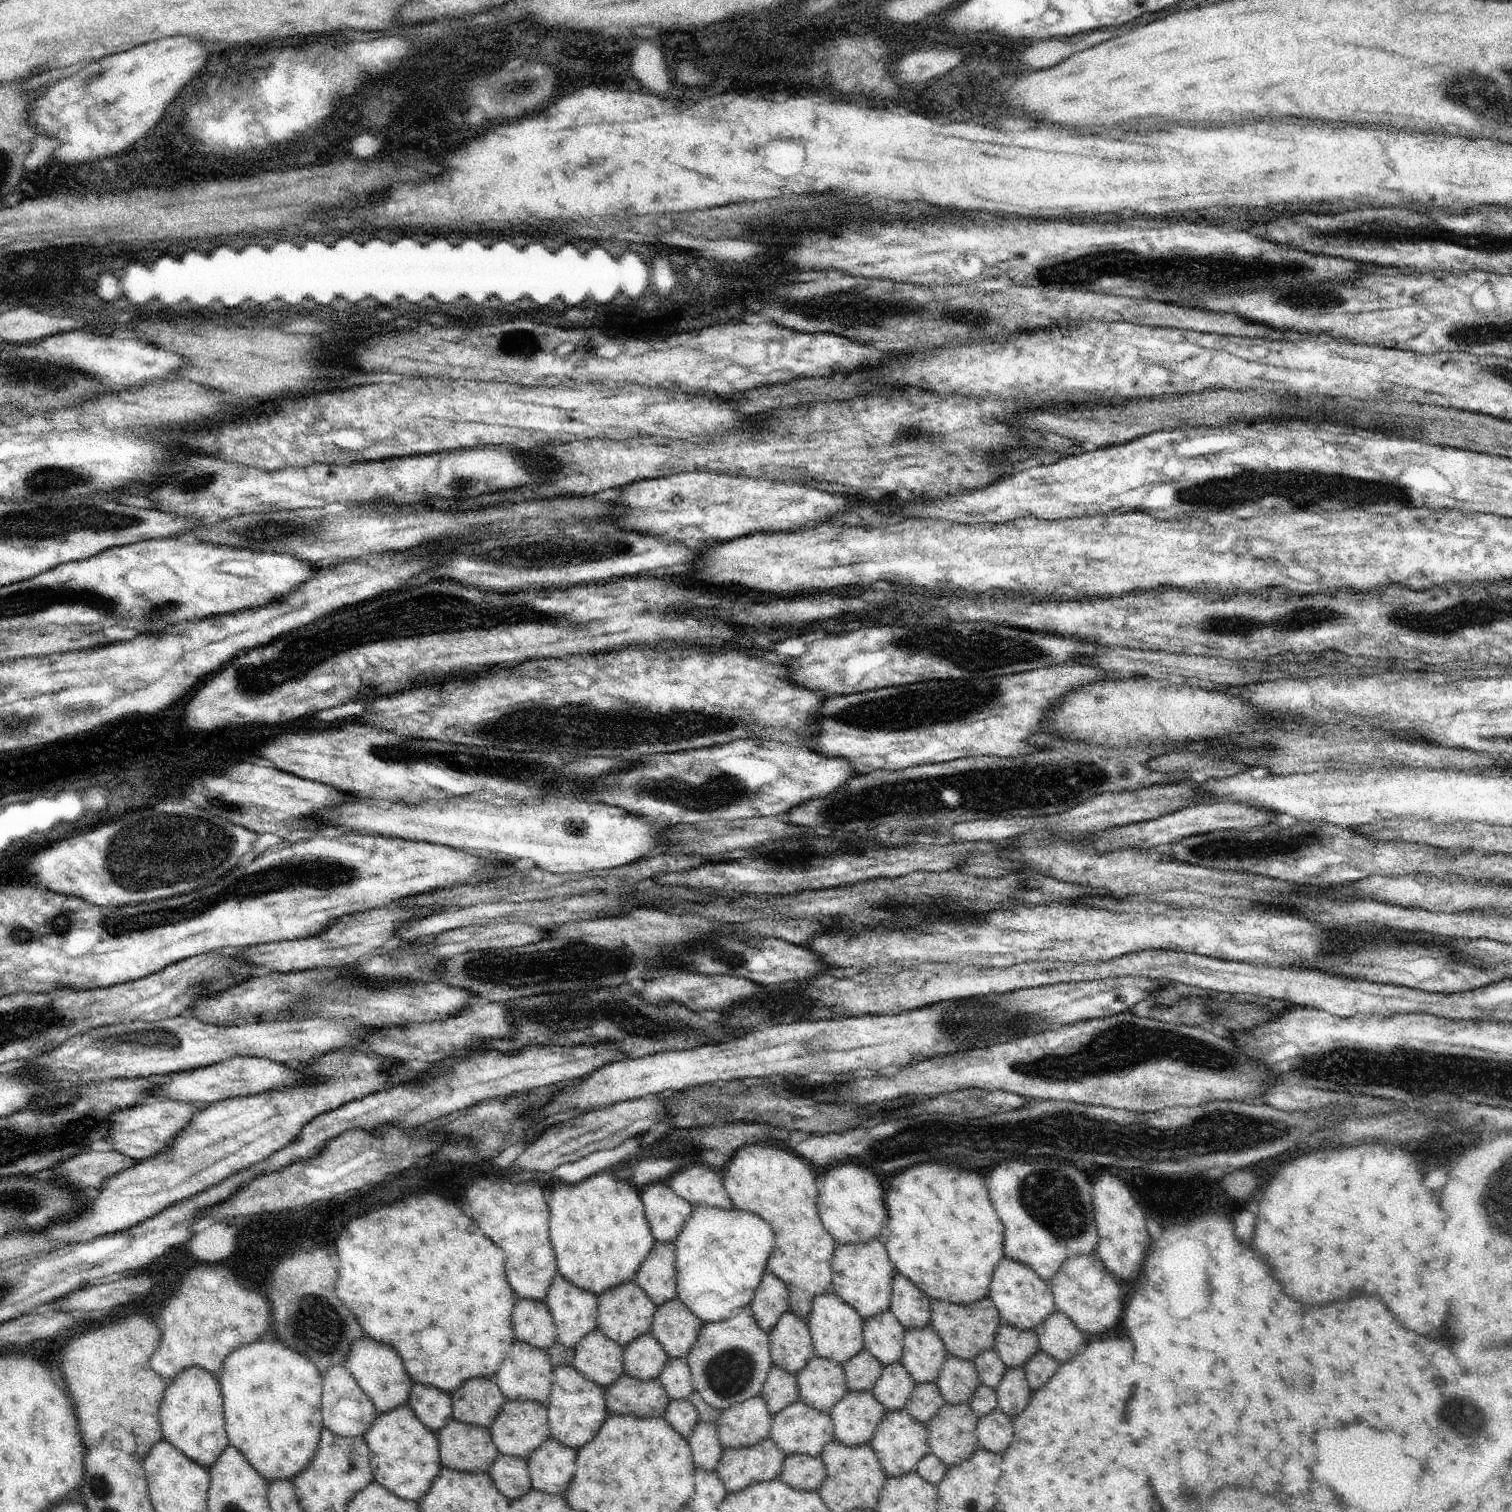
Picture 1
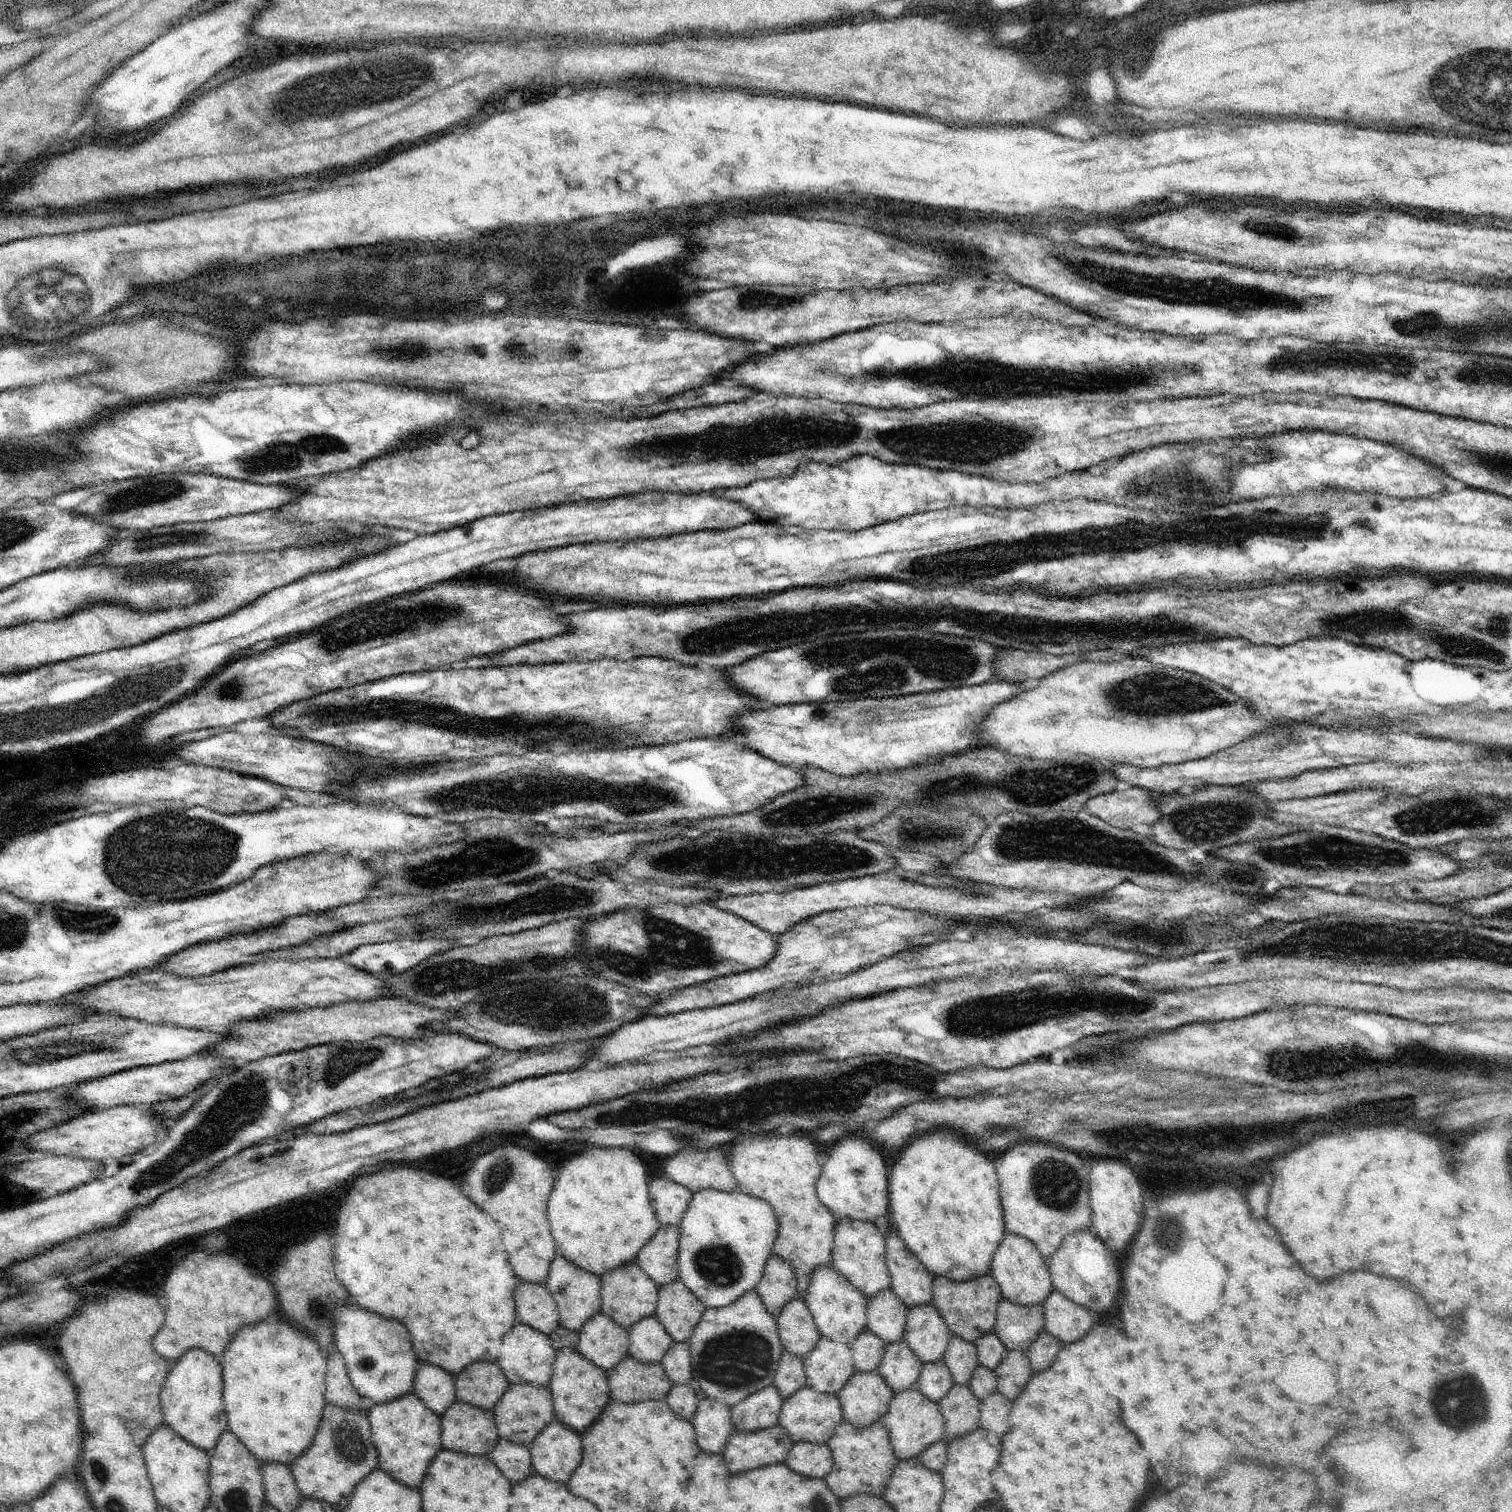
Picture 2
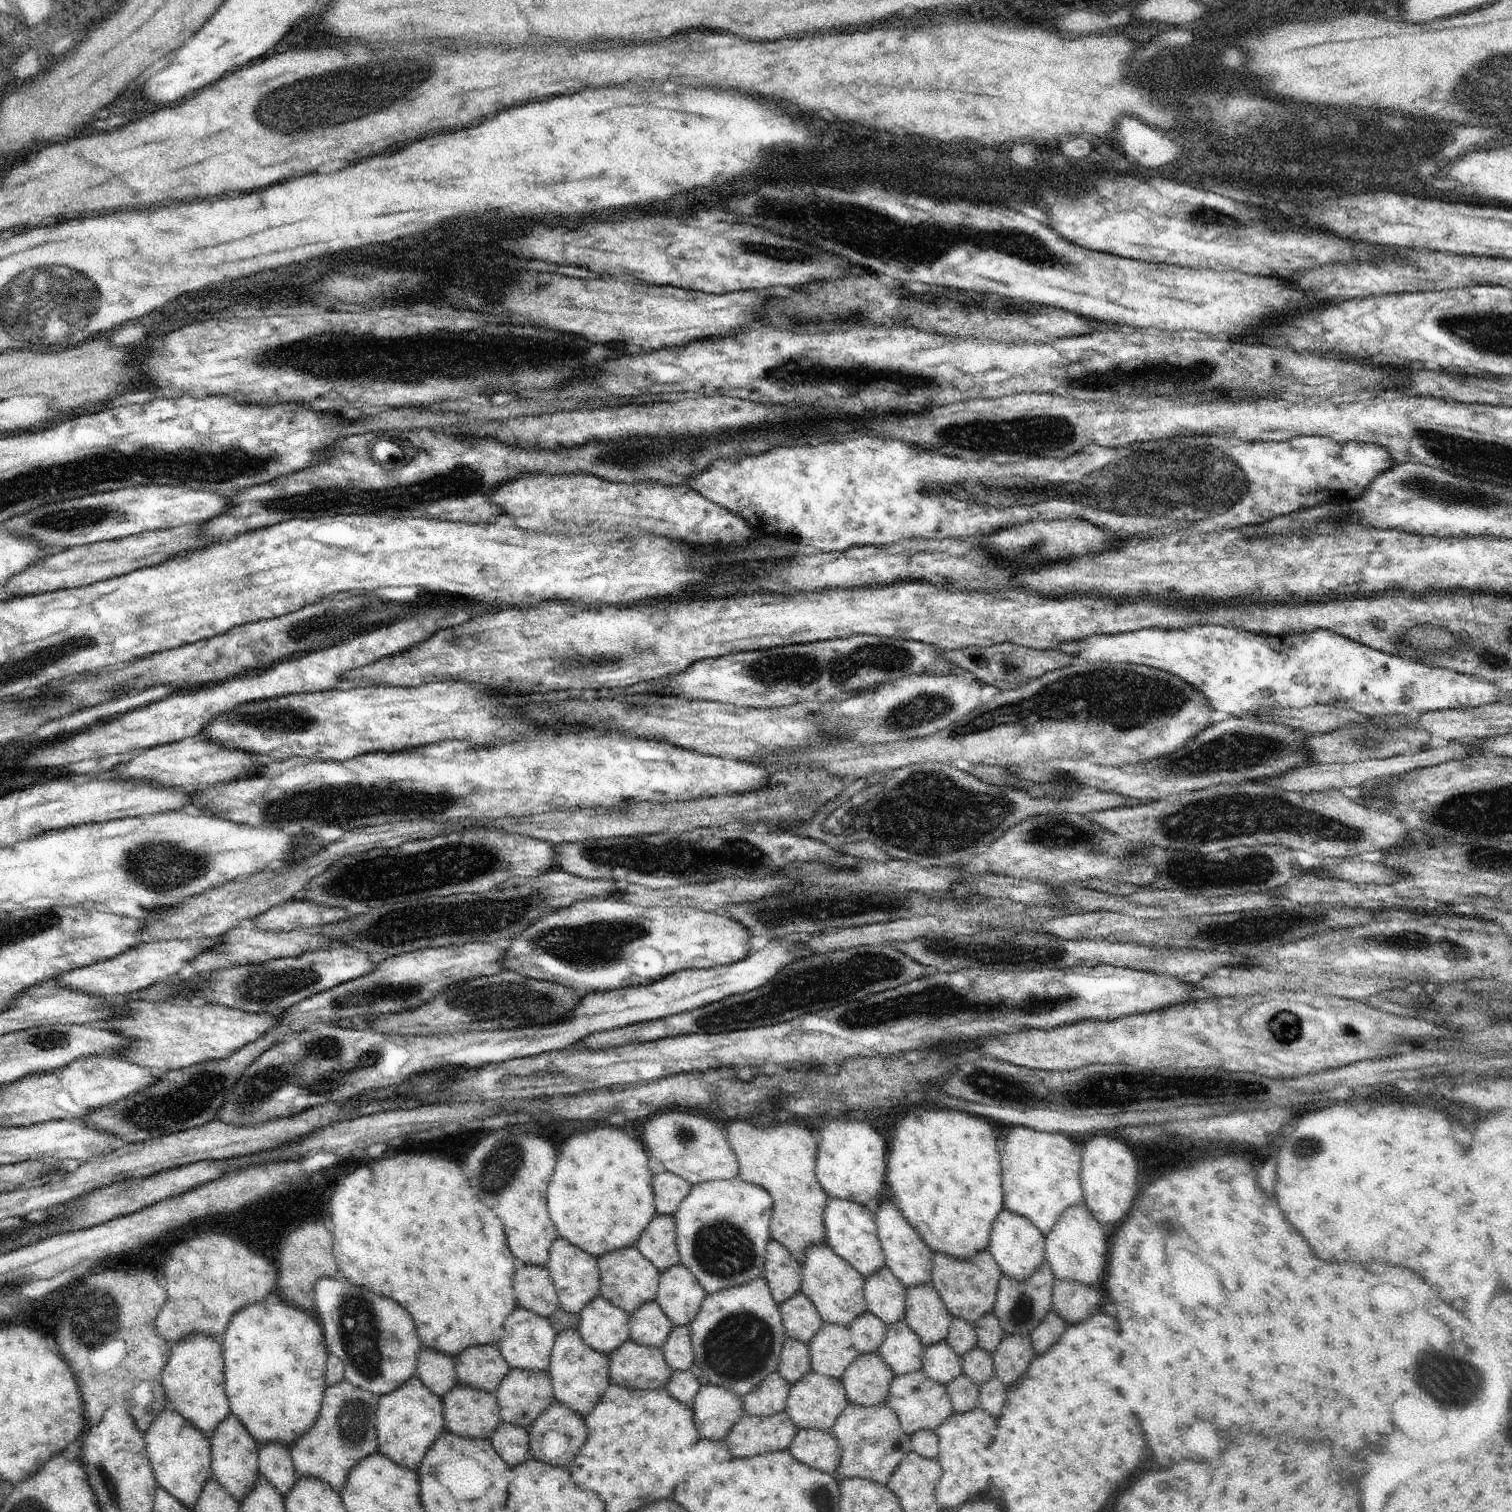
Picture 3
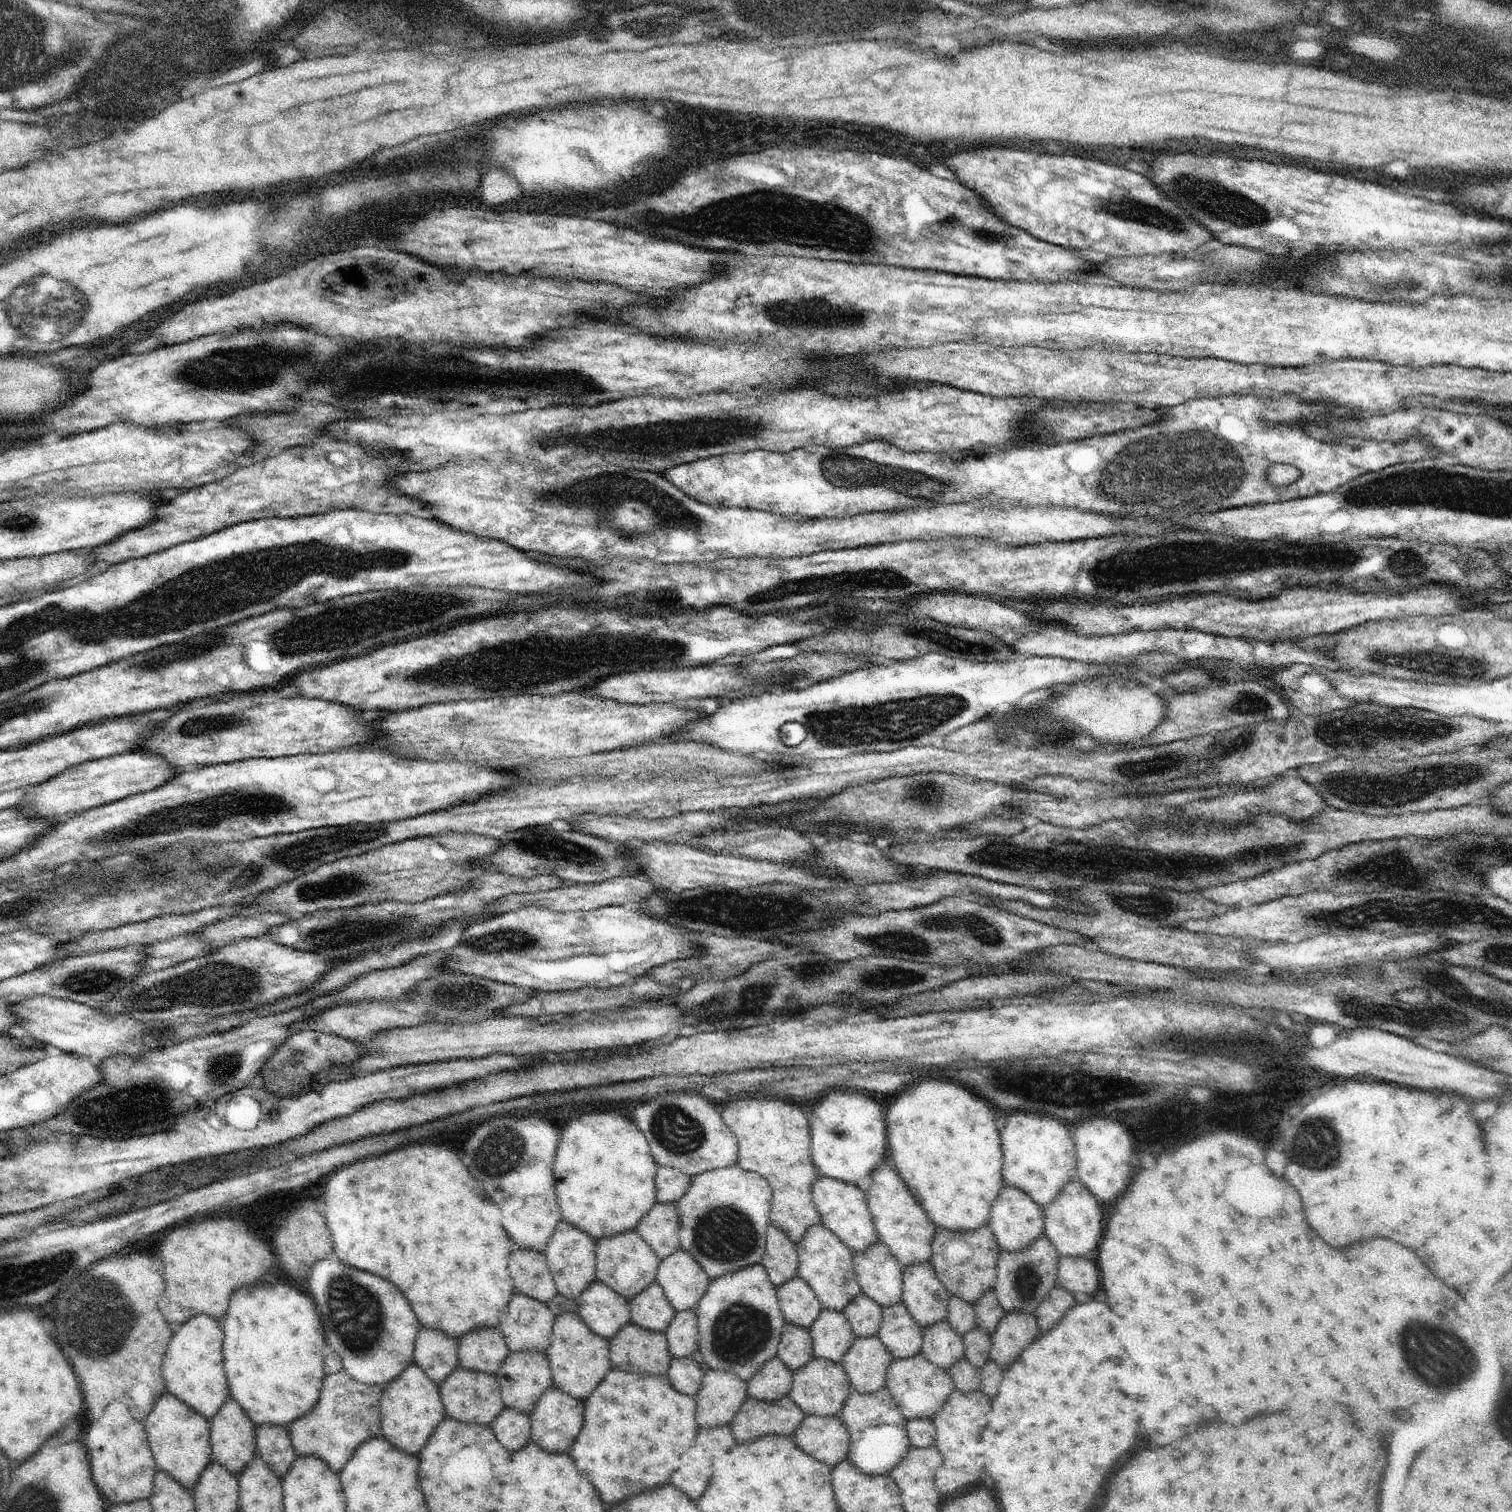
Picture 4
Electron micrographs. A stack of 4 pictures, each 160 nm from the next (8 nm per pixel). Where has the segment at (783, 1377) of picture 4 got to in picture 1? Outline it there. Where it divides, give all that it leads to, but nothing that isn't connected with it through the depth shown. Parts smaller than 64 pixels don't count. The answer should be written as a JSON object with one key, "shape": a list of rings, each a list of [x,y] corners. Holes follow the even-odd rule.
{"shape":[[[762,1395],[724,1409],[714,1423],[724,1450],[740,1449],[769,1437],[773,1414]]]}

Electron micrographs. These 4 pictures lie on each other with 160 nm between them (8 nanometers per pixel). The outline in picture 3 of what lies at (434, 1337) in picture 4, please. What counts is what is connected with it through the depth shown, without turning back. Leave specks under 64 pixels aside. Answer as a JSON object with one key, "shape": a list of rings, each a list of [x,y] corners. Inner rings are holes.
{"shape":[[[424,1348],[419,1352],[415,1372],[422,1382],[442,1398],[459,1382],[455,1369],[455,1358],[440,1354],[438,1350]]]}

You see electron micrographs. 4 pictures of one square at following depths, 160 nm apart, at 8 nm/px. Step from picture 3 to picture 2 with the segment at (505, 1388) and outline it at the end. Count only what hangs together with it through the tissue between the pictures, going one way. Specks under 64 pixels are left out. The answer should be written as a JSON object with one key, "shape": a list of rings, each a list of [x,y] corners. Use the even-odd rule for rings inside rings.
{"shape":[[[509,1383],[508,1390],[502,1395],[502,1398],[496,1403],[492,1411],[501,1438],[527,1446],[555,1418],[551,1388],[528,1383],[521,1385]]]}

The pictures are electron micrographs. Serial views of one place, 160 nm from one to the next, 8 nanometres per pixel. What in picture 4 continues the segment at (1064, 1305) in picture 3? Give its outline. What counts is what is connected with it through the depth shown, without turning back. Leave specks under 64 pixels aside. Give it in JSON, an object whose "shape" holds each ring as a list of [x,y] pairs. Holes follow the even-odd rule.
{"shape":[[[1059,1257],[1056,1285],[1064,1287],[1080,1300],[1084,1294],[1094,1294],[1100,1286],[1098,1267],[1087,1257]]]}

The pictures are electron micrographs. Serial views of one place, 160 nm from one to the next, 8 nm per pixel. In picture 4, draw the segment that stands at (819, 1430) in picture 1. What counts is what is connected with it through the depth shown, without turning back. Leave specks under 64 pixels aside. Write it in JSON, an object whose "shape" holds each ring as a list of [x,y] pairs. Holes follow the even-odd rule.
{"shape":[[[815,1358],[807,1366],[793,1372],[793,1384],[789,1398],[804,1412],[804,1416],[822,1416],[834,1418],[838,1415],[848,1396],[854,1391],[843,1364],[828,1362],[822,1358]]]}

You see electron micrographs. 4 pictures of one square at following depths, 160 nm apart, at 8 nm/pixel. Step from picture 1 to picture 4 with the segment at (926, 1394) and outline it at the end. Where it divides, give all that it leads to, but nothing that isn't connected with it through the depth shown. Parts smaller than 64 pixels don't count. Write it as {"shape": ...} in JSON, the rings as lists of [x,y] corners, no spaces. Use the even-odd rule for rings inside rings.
{"shape":[[[947,1319],[923,1328],[921,1355],[934,1366],[949,1370],[964,1355],[963,1336],[960,1336]]]}

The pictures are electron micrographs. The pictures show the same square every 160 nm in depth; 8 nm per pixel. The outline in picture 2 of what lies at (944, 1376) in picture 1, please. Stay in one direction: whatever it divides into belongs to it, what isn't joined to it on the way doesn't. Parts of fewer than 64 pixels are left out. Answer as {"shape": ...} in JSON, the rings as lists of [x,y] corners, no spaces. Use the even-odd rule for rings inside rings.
{"shape":[[[953,1336],[947,1346],[943,1361],[948,1365],[955,1384],[968,1385],[974,1369],[979,1365],[977,1346],[972,1341]]]}

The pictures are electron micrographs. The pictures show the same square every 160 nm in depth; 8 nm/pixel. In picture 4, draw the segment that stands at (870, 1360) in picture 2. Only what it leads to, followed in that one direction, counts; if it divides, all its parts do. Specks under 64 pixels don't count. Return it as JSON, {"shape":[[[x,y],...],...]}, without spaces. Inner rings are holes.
{"shape":[[[860,1293],[843,1310],[852,1326],[855,1338],[870,1338],[879,1334],[883,1318],[883,1308],[876,1304],[872,1298]]]}

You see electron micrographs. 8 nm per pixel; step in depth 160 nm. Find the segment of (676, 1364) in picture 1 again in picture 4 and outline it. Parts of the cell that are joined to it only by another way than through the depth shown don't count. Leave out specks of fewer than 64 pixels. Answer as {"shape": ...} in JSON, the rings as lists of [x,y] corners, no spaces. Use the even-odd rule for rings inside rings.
{"shape":[[[695,1309],[677,1312],[665,1332],[673,1358],[688,1358],[699,1349],[698,1324]]]}

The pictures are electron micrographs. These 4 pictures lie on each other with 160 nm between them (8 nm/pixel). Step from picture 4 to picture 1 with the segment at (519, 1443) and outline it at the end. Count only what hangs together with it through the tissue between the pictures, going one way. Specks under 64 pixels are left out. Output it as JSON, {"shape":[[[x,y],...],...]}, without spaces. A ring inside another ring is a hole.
{"shape":[[[499,1453],[488,1470],[497,1489],[510,1500],[522,1498],[530,1489],[530,1471],[528,1460]]]}

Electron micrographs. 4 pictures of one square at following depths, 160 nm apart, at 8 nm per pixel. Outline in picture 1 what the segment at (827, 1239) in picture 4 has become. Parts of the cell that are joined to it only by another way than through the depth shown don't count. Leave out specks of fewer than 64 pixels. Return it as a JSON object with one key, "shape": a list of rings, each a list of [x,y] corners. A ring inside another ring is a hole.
{"shape":[[[834,1290],[815,1296],[811,1311],[807,1316],[807,1323],[816,1357],[833,1358],[841,1363],[846,1363],[863,1349],[865,1322],[860,1313],[852,1305],[843,1301]]]}

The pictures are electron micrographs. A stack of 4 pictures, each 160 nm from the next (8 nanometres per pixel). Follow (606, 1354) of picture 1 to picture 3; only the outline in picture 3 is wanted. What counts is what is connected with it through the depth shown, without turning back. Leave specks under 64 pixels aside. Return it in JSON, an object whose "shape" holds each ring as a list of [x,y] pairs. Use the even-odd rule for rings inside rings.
{"shape":[[[601,1294],[579,1312],[578,1332],[584,1342],[598,1352],[610,1355],[630,1339],[629,1314]]]}

